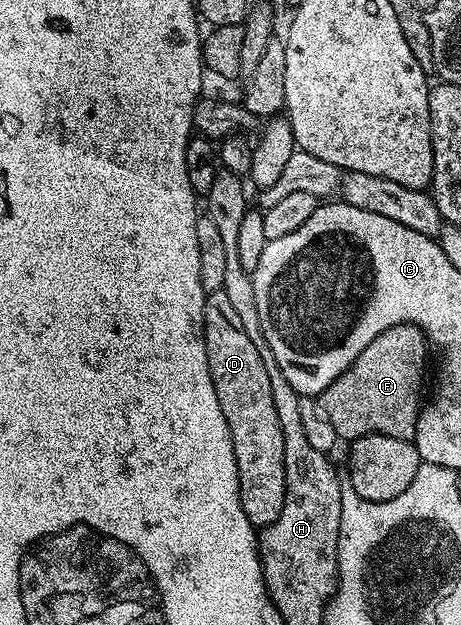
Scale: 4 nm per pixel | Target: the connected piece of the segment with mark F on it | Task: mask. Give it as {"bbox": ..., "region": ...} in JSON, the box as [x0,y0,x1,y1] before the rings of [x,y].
{"bbox":[315,325,431,441],"region":[[[391,325],[391,329],[383,329],[355,361],[323,393],[316,396],[315,402],[320,410],[320,415],[331,423],[338,440],[354,441],[371,434],[382,434],[385,437],[403,438],[413,440],[417,428],[417,418],[423,406],[421,399],[421,386],[425,383],[425,358],[431,352],[430,344],[425,334],[415,325]]]}

